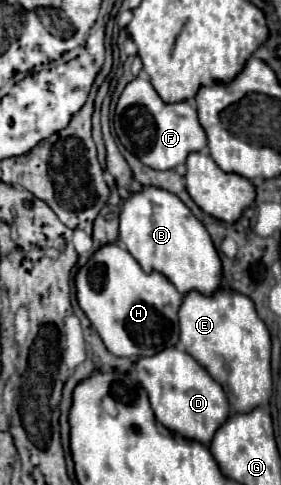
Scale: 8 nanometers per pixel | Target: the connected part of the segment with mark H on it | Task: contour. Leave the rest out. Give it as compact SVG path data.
M107 244L77 272L77 302L107 350L121 358L153 356L179 342L179 300L183 296L159 272L147 274L119 244Z

